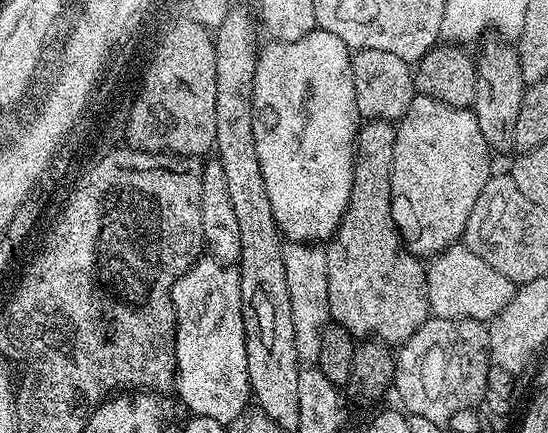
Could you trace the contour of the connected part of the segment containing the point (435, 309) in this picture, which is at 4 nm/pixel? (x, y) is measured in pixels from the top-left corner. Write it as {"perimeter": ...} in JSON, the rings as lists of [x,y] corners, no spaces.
{"perimeter":[[[460,242],[451,244],[438,256],[430,257],[426,265],[427,293],[430,315],[440,320],[481,320],[490,322],[515,296],[516,285],[505,274],[497,274],[485,258],[477,258],[473,250]]]}

